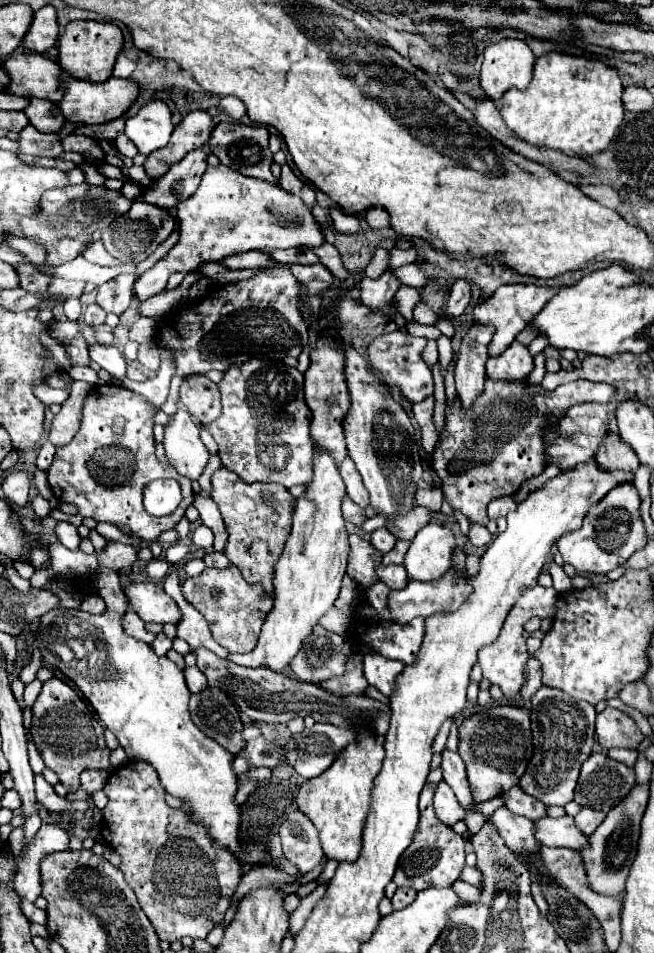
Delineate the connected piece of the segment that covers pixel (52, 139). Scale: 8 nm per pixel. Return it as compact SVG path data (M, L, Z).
M26 126L20 132L20 154L32 154L32 156L46 156L46 158L56 158L62 152L62 142L58 134L44 134L38 132L34 126Z

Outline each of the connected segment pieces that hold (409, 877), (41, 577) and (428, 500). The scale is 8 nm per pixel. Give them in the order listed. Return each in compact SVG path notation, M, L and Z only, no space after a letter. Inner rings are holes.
M424 784L424 790L420 792L418 830L414 834L414 842L404 850L402 858L398 860L398 870L392 878L398 886L410 886L416 890L424 890L432 886L434 888L452 886L454 880L460 876L460 870L464 868L464 838L456 834L450 826L442 824L434 814L434 806L432 806L434 786L438 784Z
M52 568L40 569L34 572L33 576L29 581L31 586L33 586L34 588L38 588L40 590L42 589L44 584L46 584L46 582L48 581L48 578L54 575L55 573L52 570Z
M418 490L416 492L416 504L418 506L426 506L428 510L438 512L440 506L442 506L442 502L444 502L442 494L434 494L432 490Z

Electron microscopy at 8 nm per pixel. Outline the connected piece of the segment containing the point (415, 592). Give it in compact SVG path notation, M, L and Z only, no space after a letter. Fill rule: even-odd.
M450 568L450 572L442 574L442 578L436 578L436 582L418 582L418 580L410 580L408 586L404 590L398 592L390 592L390 600L388 600L388 608L392 612L392 616L396 618L396 622L406 624L410 620L414 620L416 616L428 618L430 614L438 614L438 612L446 612L446 610L458 610L458 606L462 606L462 602L468 598L470 594L470 576L466 578L458 578L454 580L454 568ZM458 584L466 584L466 586L458 586Z

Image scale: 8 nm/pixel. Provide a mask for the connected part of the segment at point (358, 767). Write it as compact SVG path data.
M358 734L358 742L352 742L338 754L334 766L324 774L304 782L298 792L298 808L314 822L320 832L322 850L330 860L354 862L362 848L362 826L368 814L372 780L380 772L384 760L384 746L376 740L376 752L372 752L370 734Z

